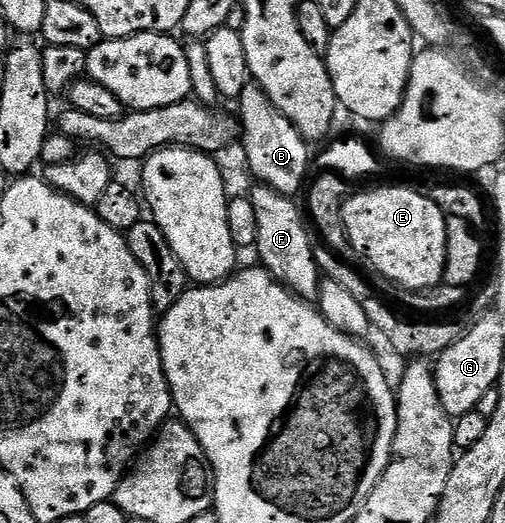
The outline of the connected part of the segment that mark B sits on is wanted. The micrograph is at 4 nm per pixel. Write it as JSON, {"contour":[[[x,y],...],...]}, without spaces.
{"contour":[[[250,83],[243,87],[239,104],[241,104],[239,145],[240,148],[245,148],[245,157],[249,160],[250,171],[257,176],[256,180],[260,184],[270,185],[271,188],[279,191],[285,197],[297,195],[301,189],[301,184],[303,184],[303,189],[310,176],[310,142],[294,127],[291,119],[287,119],[287,115],[283,115],[283,111],[279,111],[275,107],[275,103],[271,103],[269,96],[257,84]]]}

